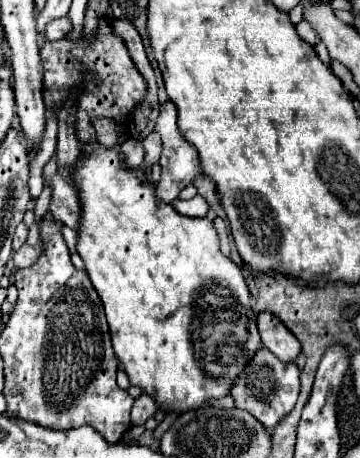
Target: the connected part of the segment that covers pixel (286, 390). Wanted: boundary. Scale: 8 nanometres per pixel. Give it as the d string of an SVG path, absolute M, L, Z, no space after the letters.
M259 349L257 355L251 359L245 377L233 385L231 395L239 409L253 413L267 429L277 427L283 417L295 407L299 395L299 369L295 363L281 363L269 349Z

